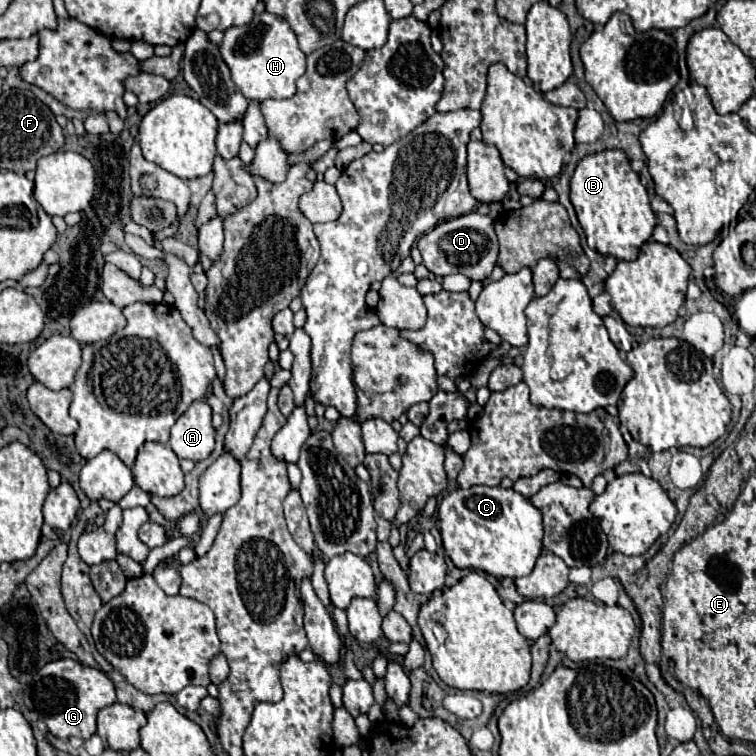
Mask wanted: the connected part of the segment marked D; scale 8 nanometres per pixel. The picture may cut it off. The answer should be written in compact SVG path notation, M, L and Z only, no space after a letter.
M477 211L449 219L437 225L433 231L425 233L417 241L417 249L421 251L423 265L435 275L445 277L461 273L469 279L483 281L485 277L491 275L497 261L497 235L493 231L493 219L489 215L479 215Z

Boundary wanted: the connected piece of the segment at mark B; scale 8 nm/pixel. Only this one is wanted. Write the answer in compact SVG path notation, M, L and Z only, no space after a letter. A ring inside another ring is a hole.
M619 149L593 153L577 163L571 179L571 203L587 237L587 245L601 255L613 255L617 261L635 261L641 245L649 241L657 225L647 189L631 169L627 155Z

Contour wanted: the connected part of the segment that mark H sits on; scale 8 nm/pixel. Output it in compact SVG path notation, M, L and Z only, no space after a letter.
M261 13L251 19L249 25L229 27L225 39L219 45L219 53L227 63L231 77L239 91L249 101L265 99L289 99L295 95L295 81L305 73L305 53L299 49L297 37L289 23L277 15Z

